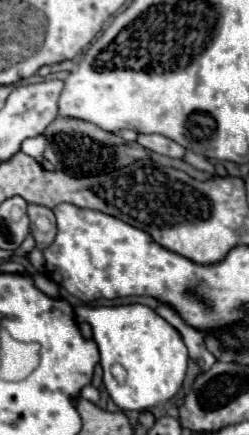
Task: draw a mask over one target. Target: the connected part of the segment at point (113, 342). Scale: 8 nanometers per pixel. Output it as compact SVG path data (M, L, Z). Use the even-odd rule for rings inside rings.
M143 304L97 308L75 306L75 318L77 322L89 322L93 328L93 340L101 352L105 388L121 410L151 410L177 394L187 372L189 354L179 332L153 308ZM113 364L121 364L127 370L125 382L119 382L111 374Z

